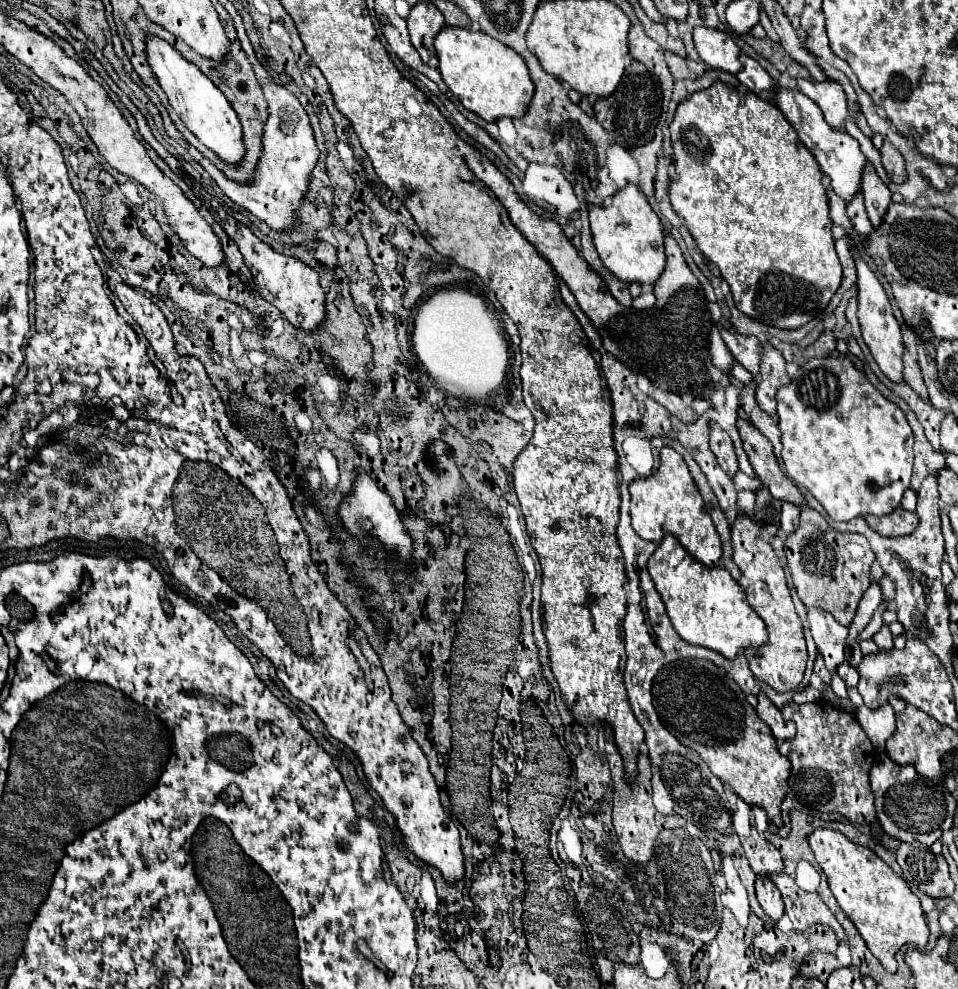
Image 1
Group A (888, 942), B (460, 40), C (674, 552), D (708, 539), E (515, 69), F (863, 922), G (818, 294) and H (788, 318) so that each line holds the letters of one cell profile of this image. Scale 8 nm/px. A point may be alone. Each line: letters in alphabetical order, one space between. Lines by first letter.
A F
B E
C
D
G H

